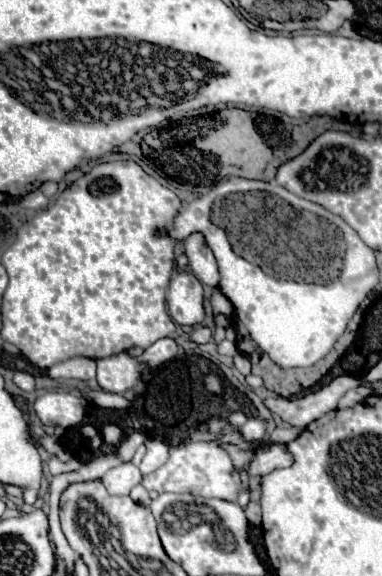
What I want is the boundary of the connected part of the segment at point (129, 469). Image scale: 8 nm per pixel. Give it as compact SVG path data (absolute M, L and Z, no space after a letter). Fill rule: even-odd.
M125 462L125 464L119 464L115 468L111 468L103 478L101 482L105 484L107 492L111 494L117 494L117 496L127 496L129 490L141 482L141 472L135 464L131 462Z

